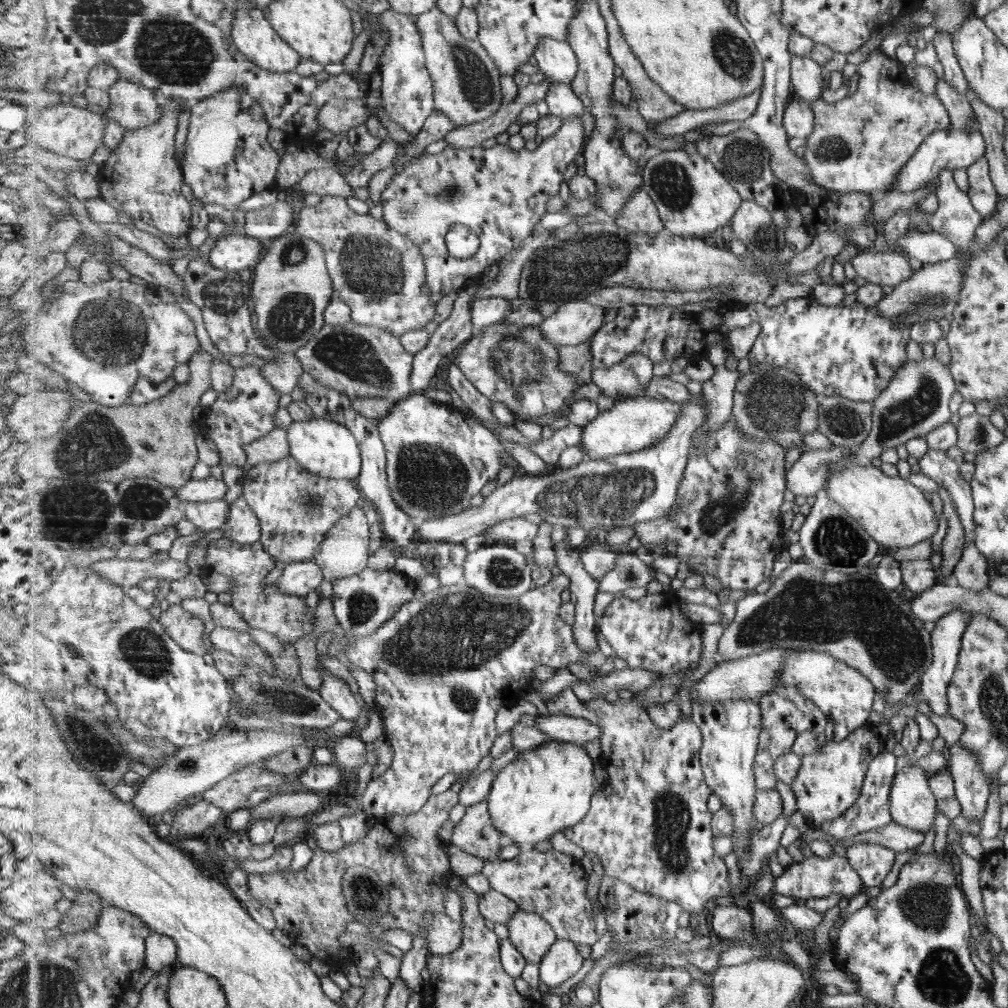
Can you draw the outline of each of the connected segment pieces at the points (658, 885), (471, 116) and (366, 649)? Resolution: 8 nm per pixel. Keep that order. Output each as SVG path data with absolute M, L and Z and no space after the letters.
M565 690L550 706L559 715L573 714L601 726L600 751L608 760L608 785L605 792L596 791L588 816L575 826L565 829L565 836L584 852L593 852L601 860L604 877L612 877L628 883L633 890L647 892L664 900L679 903L690 913L703 913L712 909L713 898L731 895L733 885L729 879L729 867L713 848L715 834L712 829L713 812L709 809L709 797L713 789L705 781L701 766L701 749L704 734L694 717L681 716L675 725L663 728L648 715L648 710L634 696L609 702L603 698L581 704Z
M439 6L417 15L416 23L424 39L426 62L434 80L436 110L444 113L455 128L492 118L503 107L503 88L500 70L488 50L479 40L465 38L456 20Z
M560 573L558 576L539 587L533 587L532 590L525 592L518 598L493 597L485 595L473 588L466 587L463 583L453 586L440 586L438 589L422 596L418 595L412 602L401 608L391 621L388 621L378 632L371 637L355 637L349 636L353 647L343 651L345 663L353 663L359 665L367 672L373 675L375 683L377 683L376 707L379 711L382 722L384 723L384 734L391 742L393 748L392 764L384 773L377 778L371 779L367 783L365 792L362 795L362 808L365 814L369 816L382 815L412 815L424 808L426 802L433 795L433 786L437 784L443 777L449 773L466 773L469 770L477 770L477 766L481 764L481 760L490 754L495 741L497 740L497 730L495 730L495 718L499 708L508 706L511 702L524 698L525 694L530 691L531 681L535 679L535 668L550 666L555 668L564 668L569 664L589 664L589 666L597 666L598 672L604 670L603 664L607 662L605 652L597 649L597 651L583 651L576 641L576 632L574 626L568 624L561 616L561 608L563 600L561 594L565 590L570 589L570 579L567 575Z

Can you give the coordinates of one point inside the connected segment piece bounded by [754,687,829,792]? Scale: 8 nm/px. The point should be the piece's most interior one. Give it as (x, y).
(787, 713)

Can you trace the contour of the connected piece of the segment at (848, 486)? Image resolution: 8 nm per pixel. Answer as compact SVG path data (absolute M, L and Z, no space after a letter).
M851 464L843 472L829 473L823 489L861 522L878 545L889 550L909 548L917 542L929 540L937 530L938 518L923 492L907 479L883 474L879 467Z

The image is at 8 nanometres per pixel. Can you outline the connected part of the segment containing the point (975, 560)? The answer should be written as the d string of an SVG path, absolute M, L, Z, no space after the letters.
M974 538L961 549L961 552L959 562L955 564L951 573L957 579L957 586L975 593L987 589L989 578L986 575L986 567L988 562L977 550Z

